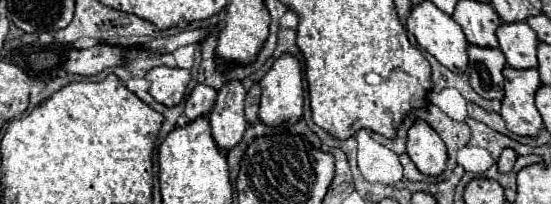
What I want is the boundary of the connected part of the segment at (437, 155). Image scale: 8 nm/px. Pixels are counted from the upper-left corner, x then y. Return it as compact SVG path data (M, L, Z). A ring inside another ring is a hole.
M415 119L407 133L407 155L413 159L417 169L427 175L443 173L447 163L447 149L443 139L423 119Z

